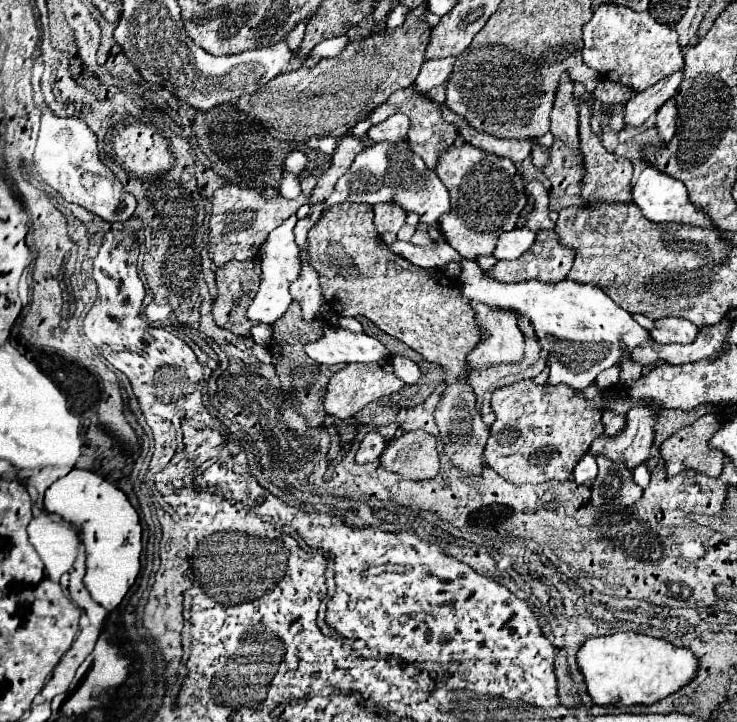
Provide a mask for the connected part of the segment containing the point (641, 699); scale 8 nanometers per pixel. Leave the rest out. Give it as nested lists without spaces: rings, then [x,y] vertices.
[[[634,632],[586,638],[578,648],[576,662],[592,702],[614,706],[658,702],[686,686],[696,676],[698,668],[698,660],[690,650],[676,648],[662,638],[650,638]]]

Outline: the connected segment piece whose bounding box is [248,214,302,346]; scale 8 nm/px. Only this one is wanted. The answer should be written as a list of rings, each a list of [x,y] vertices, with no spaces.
[[[292,214],[286,222],[282,222],[278,228],[274,228],[268,238],[264,240],[264,244],[260,246],[260,262],[262,262],[262,274],[260,274],[260,288],[258,294],[254,296],[252,304],[248,306],[248,318],[259,323],[251,329],[251,337],[254,338],[256,344],[268,346],[272,340],[271,326],[276,322],[288,308],[290,304],[290,284],[300,276],[300,256],[298,256],[298,244],[294,242],[294,226],[296,226],[296,214]]]

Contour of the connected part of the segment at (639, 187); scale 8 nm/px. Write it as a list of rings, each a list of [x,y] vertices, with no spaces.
[[[648,166],[638,182],[632,186],[632,198],[634,198],[634,204],[640,206],[642,214],[650,220],[650,222],[658,222],[658,224],[670,224],[670,222],[678,222],[678,224],[688,224],[688,226],[702,226],[702,228],[712,228],[712,230],[718,230],[716,224],[712,222],[712,218],[708,218],[708,214],[700,208],[694,206],[694,202],[690,202],[688,198],[688,190],[686,186],[668,176],[668,174],[662,174],[660,170],[656,170],[654,166]]]

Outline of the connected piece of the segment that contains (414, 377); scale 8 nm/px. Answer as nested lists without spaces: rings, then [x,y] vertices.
[[[394,356],[392,364],[394,364],[394,374],[400,380],[404,380],[406,384],[416,384],[422,378],[422,370],[412,360],[408,360],[404,356]]]

